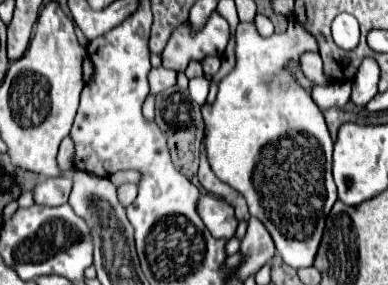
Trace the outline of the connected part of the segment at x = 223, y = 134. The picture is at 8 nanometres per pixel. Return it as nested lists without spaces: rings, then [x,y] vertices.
[[[294,17],[288,19],[288,29],[284,33],[274,33],[272,37],[260,37],[254,23],[240,23],[236,27],[236,47],[234,47],[234,53],[236,53],[236,65],[234,69],[220,79],[218,83],[218,95],[216,95],[216,101],[214,103],[204,103],[202,105],[202,119],[204,119],[204,149],[206,149],[206,159],[210,163],[210,169],[214,171],[214,175],[228,183],[232,189],[236,189],[238,193],[244,195],[246,203],[248,203],[248,209],[250,209],[250,215],[260,219],[262,225],[268,229],[268,233],[272,235],[274,239],[274,245],[276,245],[276,251],[278,255],[284,259],[284,263],[288,263],[290,267],[294,269],[300,269],[300,267],[312,267],[314,263],[314,257],[316,257],[316,249],[320,245],[320,239],[322,239],[322,231],[324,231],[324,223],[326,223],[326,217],[332,209],[332,205],[336,203],[336,185],[332,181],[332,137],[328,135],[328,127],[326,127],[326,121],[324,121],[324,115],[320,111],[320,107],[312,101],[310,93],[298,85],[296,81],[296,75],[294,71],[290,69],[290,63],[294,65],[300,65],[300,55],[306,53],[306,51],[318,51],[318,45],[316,45],[316,39],[312,37],[312,33],[308,33],[304,29],[304,25],[300,25]]]

